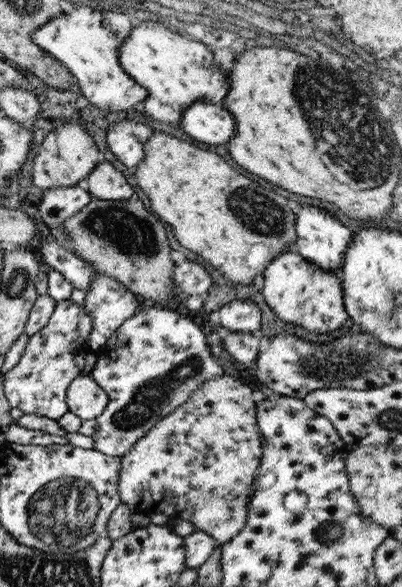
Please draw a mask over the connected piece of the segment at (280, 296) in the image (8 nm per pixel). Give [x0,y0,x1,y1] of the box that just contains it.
[261,249,349,334]

